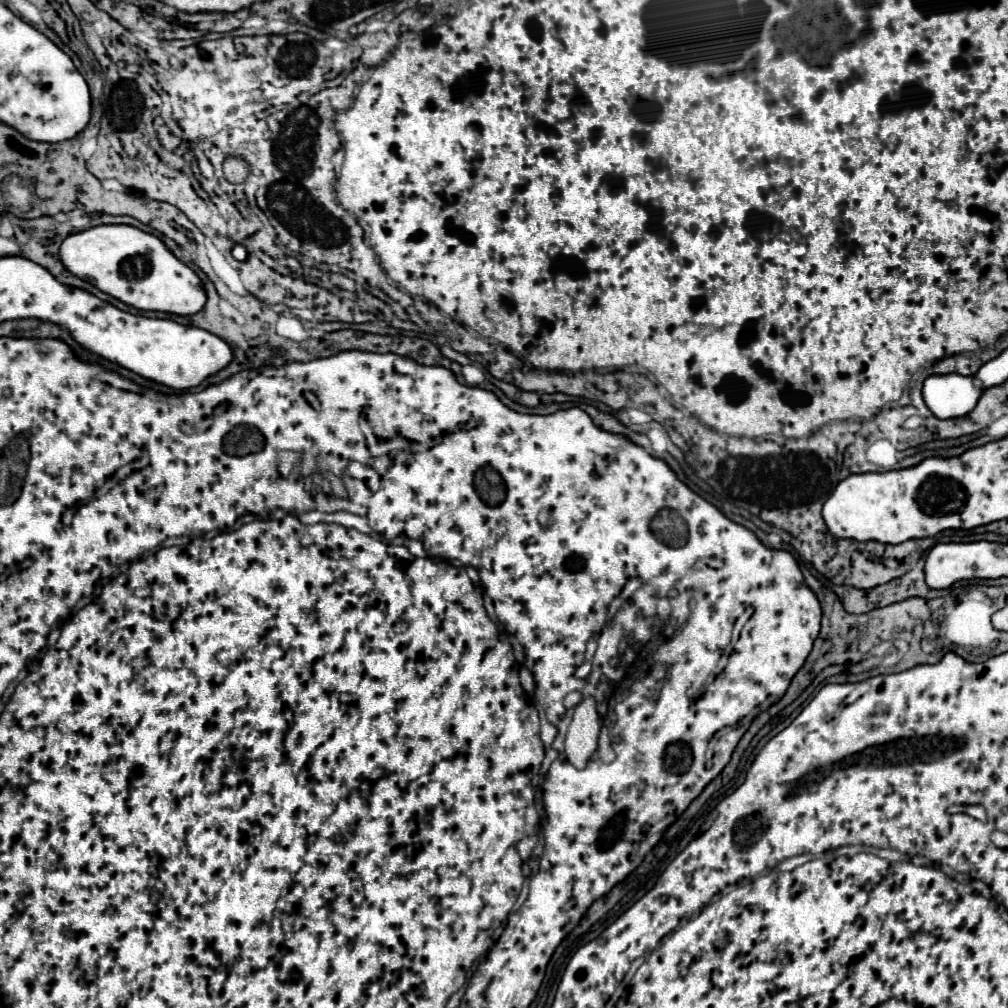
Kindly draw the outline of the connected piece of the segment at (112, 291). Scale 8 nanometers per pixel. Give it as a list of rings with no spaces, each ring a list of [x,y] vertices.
[[[98,225],[80,233],[72,233],[64,239],[60,247],[60,259],[64,267],[68,267],[68,271],[72,271],[76,277],[90,281],[100,291],[142,311],[162,311],[186,317],[198,313],[206,305],[206,291],[196,271],[176,259],[162,239],[152,233],[144,233],[132,225]]]

